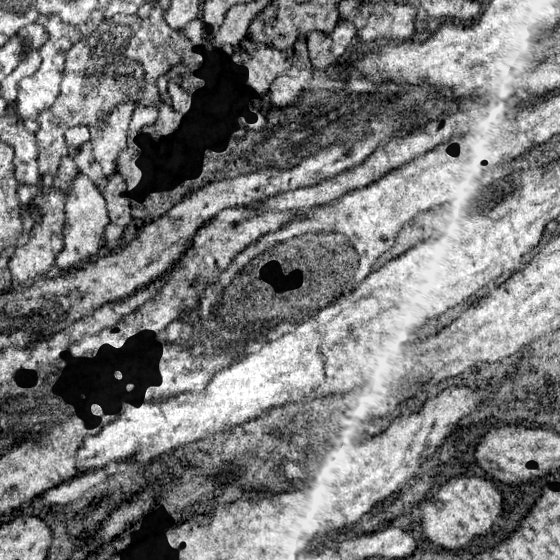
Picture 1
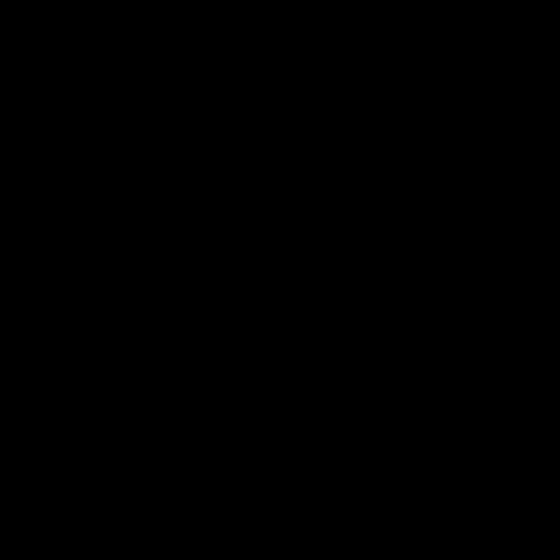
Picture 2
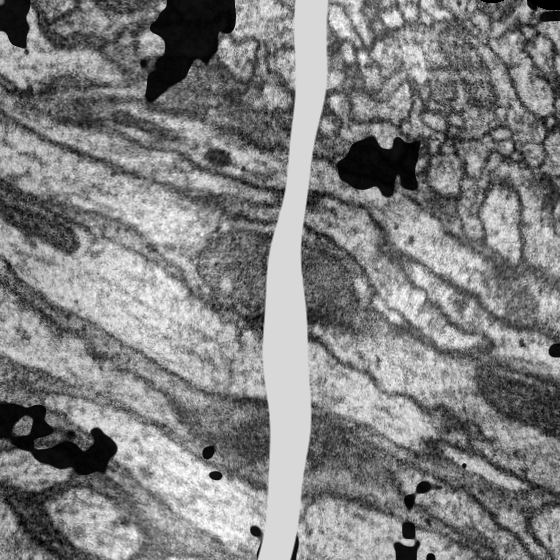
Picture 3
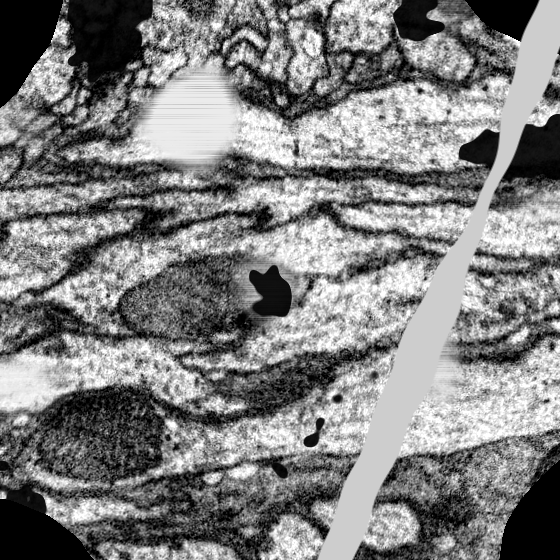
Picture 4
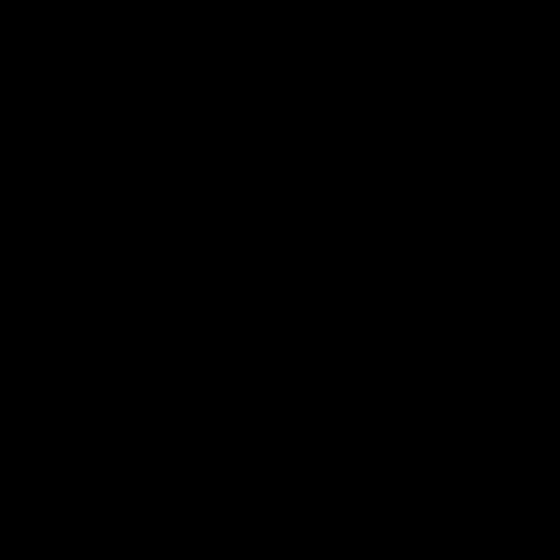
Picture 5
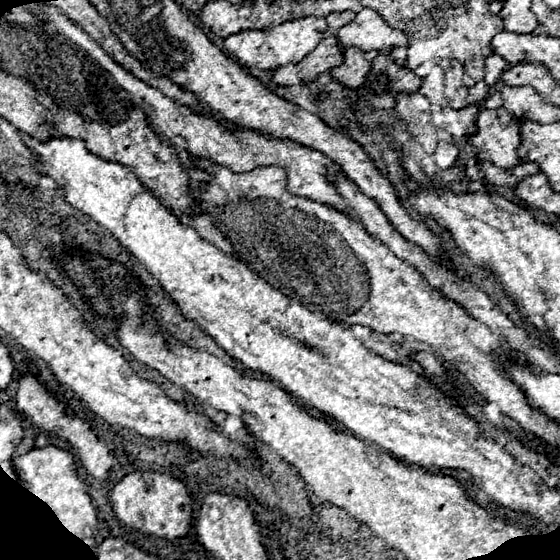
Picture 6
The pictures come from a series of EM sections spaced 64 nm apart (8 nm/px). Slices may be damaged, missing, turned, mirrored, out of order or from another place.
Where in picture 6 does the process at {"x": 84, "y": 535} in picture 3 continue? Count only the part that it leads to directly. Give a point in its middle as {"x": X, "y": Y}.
{"x": 151, "y": 502}

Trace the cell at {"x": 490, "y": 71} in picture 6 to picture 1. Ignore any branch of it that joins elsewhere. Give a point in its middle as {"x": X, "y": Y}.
{"x": 193, "y": 31}

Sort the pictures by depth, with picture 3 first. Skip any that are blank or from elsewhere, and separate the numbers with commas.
3, 1, 6, 4

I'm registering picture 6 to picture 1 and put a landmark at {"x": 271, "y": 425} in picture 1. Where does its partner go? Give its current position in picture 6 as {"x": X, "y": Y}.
{"x": 172, "y": 305}

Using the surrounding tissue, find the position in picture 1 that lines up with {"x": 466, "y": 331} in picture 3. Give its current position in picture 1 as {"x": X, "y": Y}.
{"x": 105, "y": 332}

